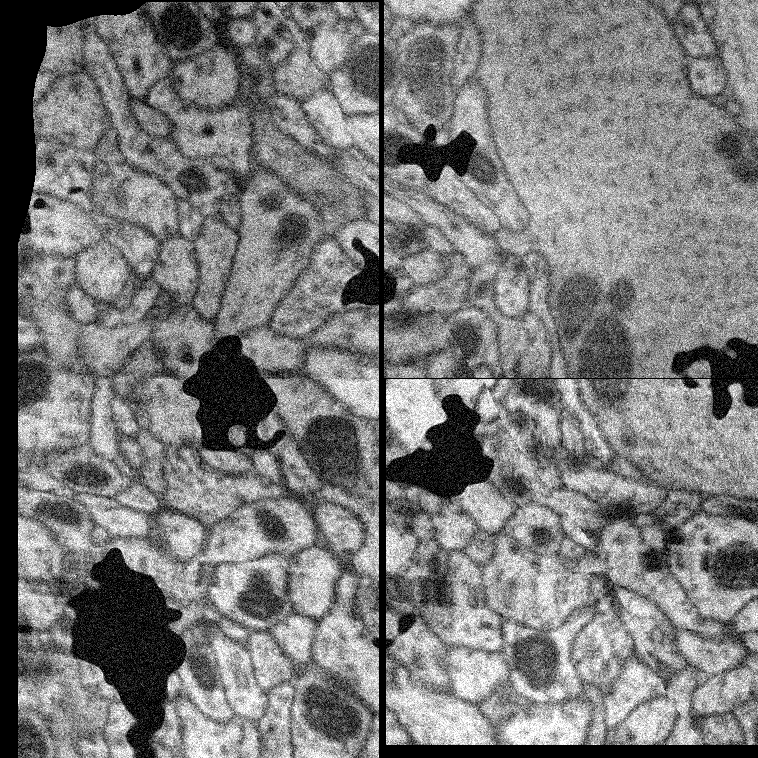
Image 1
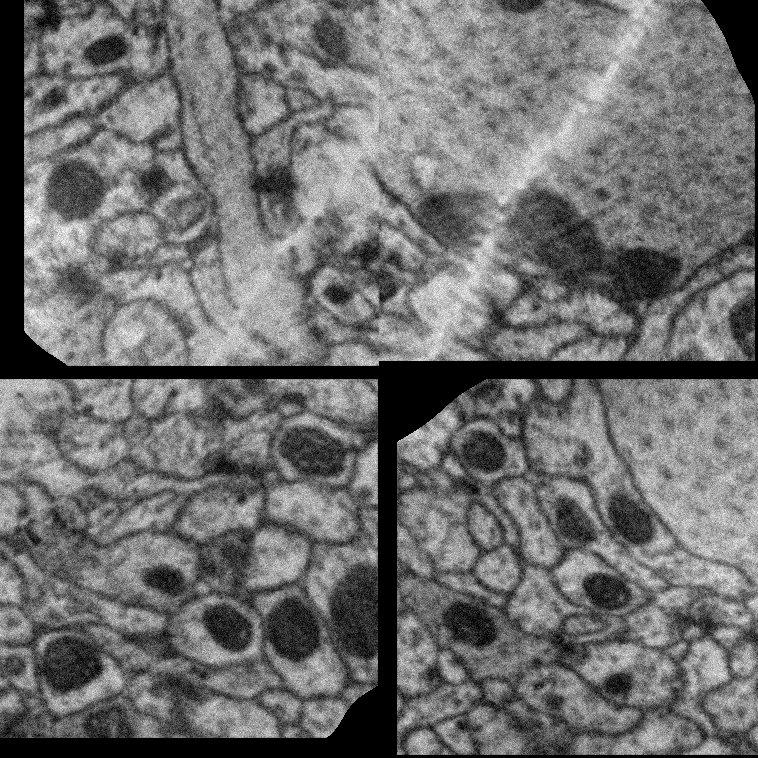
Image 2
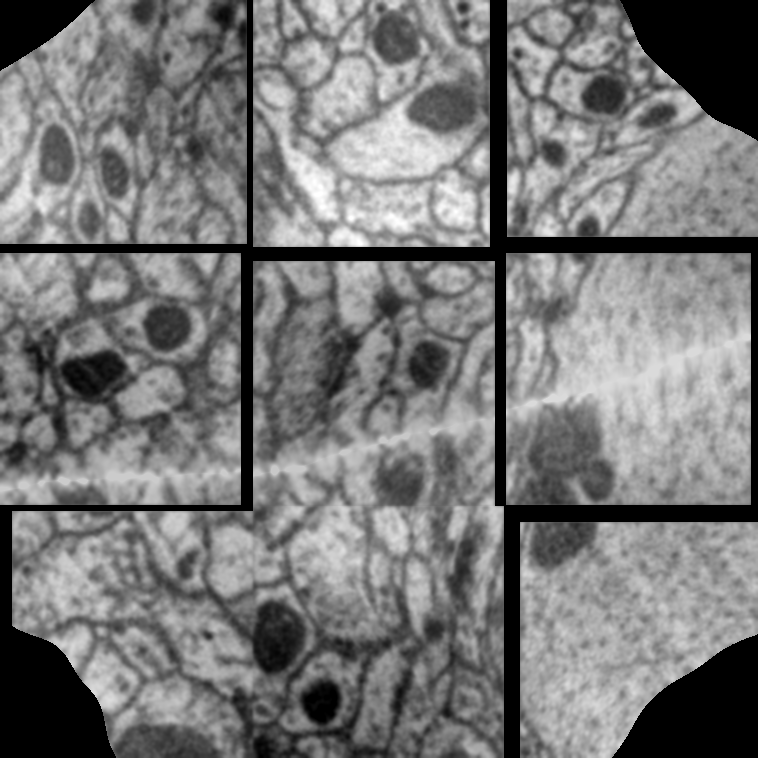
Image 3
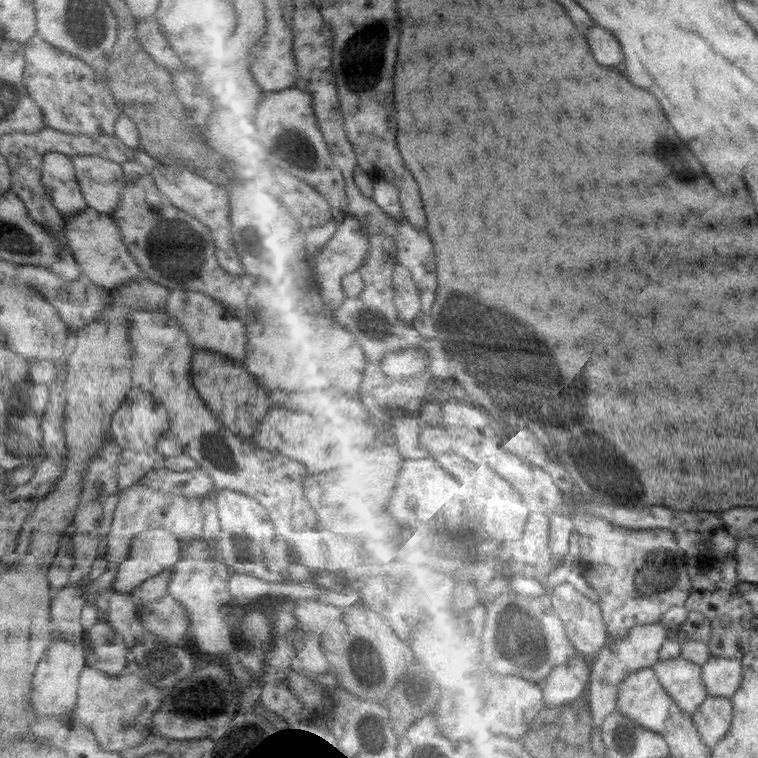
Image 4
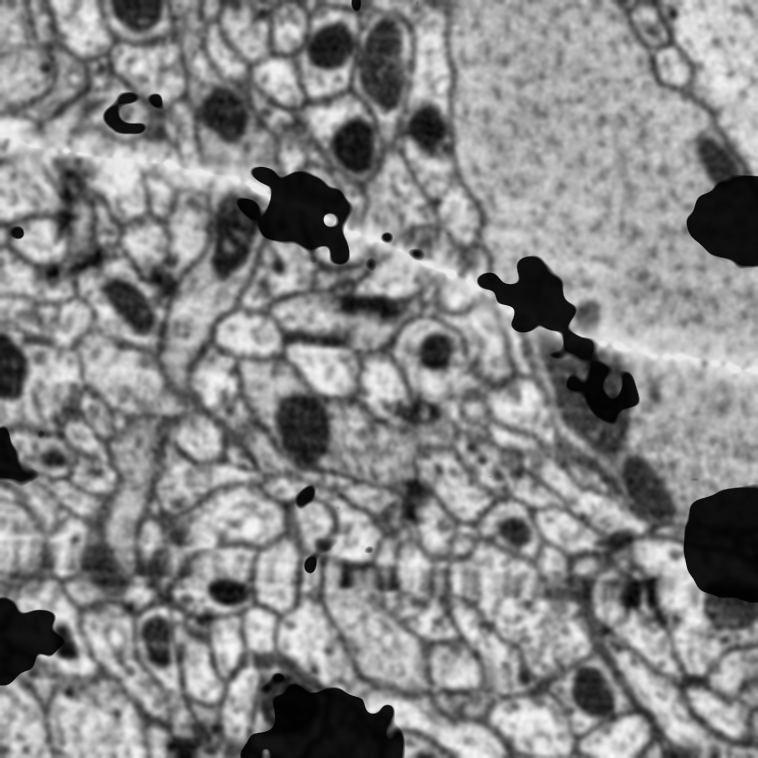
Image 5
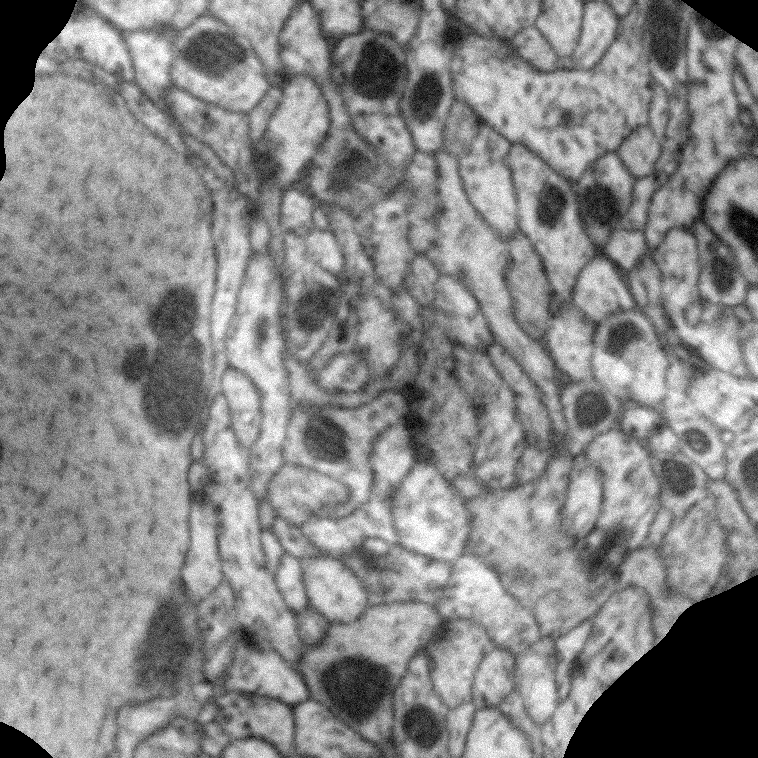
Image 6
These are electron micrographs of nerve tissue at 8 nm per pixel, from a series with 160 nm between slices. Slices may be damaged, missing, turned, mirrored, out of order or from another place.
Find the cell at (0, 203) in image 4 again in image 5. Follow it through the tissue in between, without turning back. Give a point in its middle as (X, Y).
(132, 310)

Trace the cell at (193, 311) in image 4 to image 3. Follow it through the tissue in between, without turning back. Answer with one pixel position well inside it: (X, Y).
(273, 95)

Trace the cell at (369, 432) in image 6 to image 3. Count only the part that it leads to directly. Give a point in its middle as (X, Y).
(424, 368)

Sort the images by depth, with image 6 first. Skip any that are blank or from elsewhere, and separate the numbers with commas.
6, 3, 1, 5, 2, 4

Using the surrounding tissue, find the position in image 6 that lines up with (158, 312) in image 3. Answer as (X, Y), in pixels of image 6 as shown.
(604, 410)

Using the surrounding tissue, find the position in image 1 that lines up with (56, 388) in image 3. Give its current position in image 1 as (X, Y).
(253, 628)

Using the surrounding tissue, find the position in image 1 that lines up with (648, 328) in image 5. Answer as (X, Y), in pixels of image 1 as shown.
(669, 311)

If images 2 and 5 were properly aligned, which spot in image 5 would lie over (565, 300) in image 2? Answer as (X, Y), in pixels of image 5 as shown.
(570, 476)

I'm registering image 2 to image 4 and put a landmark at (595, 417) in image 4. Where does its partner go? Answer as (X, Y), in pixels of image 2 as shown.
(615, 243)

